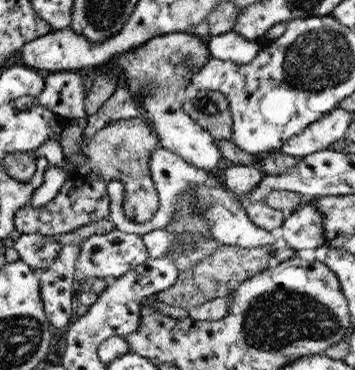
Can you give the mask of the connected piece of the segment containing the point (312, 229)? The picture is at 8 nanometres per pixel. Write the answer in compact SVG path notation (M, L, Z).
M305 198L281 225L284 242L296 251L323 247L327 240L322 221L322 212L314 204L314 198Z

